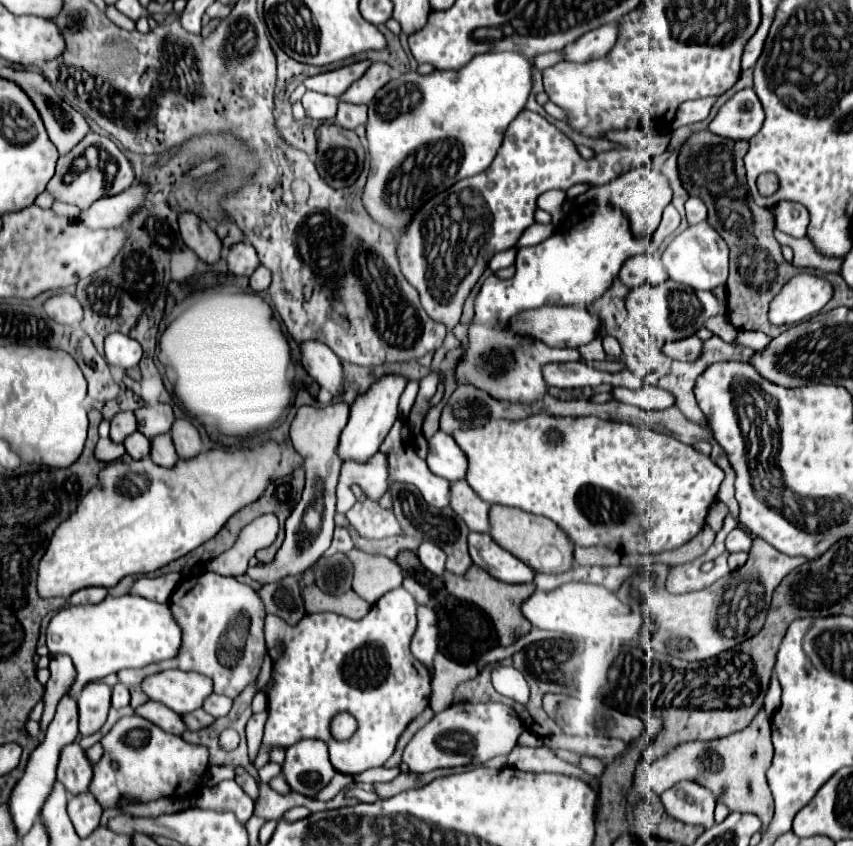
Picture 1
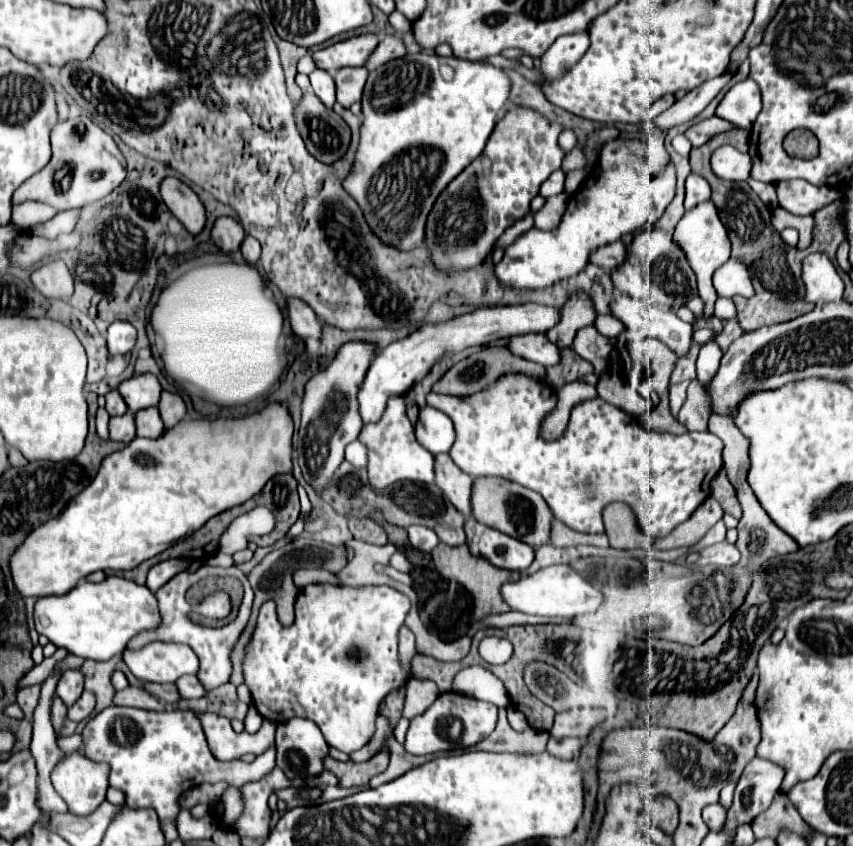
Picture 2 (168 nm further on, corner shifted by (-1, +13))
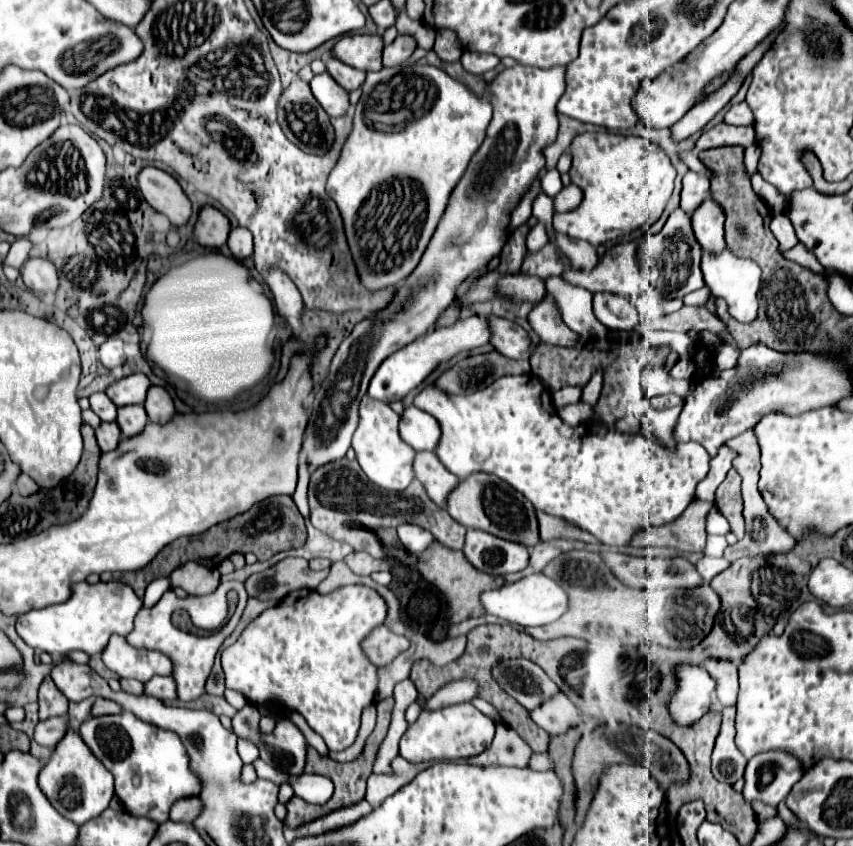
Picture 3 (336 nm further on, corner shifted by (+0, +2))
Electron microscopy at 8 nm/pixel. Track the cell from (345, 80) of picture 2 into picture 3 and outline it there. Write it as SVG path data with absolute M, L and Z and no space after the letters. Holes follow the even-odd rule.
M328 57L328 59L326 59L326 69L328 69L328 73L330 73L344 89L348 89L348 91L354 91L356 87L360 87L360 85L364 83L364 77L366 77L364 71L358 71L358 69L342 63L342 61L336 59L336 57Z

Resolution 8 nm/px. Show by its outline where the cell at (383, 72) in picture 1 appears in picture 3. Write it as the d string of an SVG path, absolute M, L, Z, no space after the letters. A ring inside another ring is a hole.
M398 35L392 45L384 47L384 67L402 65L416 49L416 39L412 35Z

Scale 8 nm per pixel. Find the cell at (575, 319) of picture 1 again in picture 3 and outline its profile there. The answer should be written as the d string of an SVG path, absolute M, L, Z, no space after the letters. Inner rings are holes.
M474 315L466 321L458 321L454 327L428 331L424 337L412 341L410 345L406 345L404 349L396 351L392 357L382 361L382 365L378 367L376 375L370 381L368 395L378 399L378 401L384 401L384 403L400 401L410 389L418 387L432 373L432 369L438 367L438 363L454 357L456 353L460 353L464 349L474 349L474 347L486 345L488 341L490 341L490 333L488 333L488 329L484 327L484 321L478 315Z

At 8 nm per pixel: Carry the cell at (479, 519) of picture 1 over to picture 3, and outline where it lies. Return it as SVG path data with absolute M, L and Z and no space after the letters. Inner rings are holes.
M418 451L414 459L414 475L424 485L428 497L444 507L448 493L458 485L458 477L450 473L432 451Z

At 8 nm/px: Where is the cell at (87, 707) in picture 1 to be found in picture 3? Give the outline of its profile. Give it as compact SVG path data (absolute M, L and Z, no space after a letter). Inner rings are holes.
M50 717L46 721L40 721L34 729L34 741L42 747L54 747L68 729L68 717Z

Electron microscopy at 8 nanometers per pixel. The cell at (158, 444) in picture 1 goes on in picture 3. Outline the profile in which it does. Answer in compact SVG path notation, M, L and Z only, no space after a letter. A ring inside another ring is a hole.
M144 405L118 407L116 423L118 423L124 437L134 437L136 433L142 433L144 425L148 423L148 415L144 413Z

